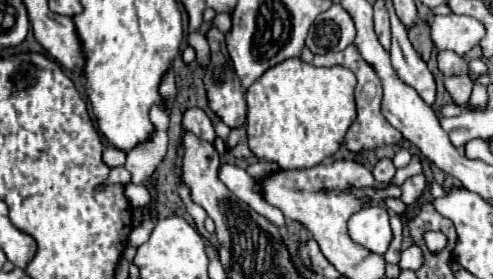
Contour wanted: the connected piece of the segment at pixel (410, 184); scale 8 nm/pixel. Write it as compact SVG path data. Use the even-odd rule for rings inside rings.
M419 174L419 178L409 178L401 184L401 200L405 206L413 206L417 202L417 198L423 194L423 190L427 188L427 180L423 174Z

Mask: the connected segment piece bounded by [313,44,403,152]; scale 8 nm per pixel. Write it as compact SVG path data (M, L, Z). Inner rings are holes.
M351 44L341 52L329 52L323 56L315 56L313 58L315 66L345 66L349 68L355 76L357 76L357 88L355 88L355 104L357 104L357 118L351 124L347 136L345 136L345 144L351 152L361 152L361 150L373 150L379 146L387 146L387 144L399 144L401 142L401 132L395 130L393 126L389 126L389 122L385 122L383 114L381 114L381 82L377 78L377 74L373 74L373 68L357 54L357 48Z

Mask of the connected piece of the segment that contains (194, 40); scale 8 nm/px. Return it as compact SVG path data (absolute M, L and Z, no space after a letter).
M191 32L187 36L187 40L189 40L189 46L193 46L195 52L197 52L197 62L205 66L205 62L209 62L209 44L207 44L207 38L201 32Z

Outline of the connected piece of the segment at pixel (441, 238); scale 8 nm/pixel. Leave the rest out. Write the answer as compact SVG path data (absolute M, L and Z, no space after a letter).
M426 232L424 240L428 250L433 254L440 253L447 245L447 238L441 232Z

